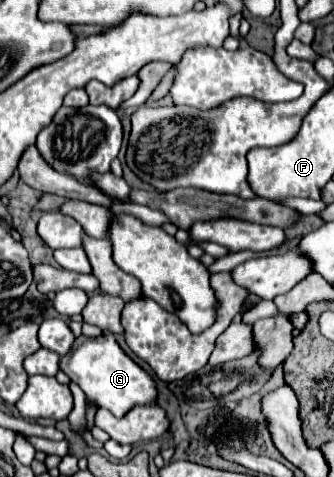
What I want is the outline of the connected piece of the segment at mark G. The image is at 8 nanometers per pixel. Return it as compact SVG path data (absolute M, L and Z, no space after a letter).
M106 332L98 338L76 338L72 350L60 358L60 368L74 380L86 398L100 408L108 408L116 418L122 418L134 406L152 406L158 402L158 388L154 378L142 370L116 342L114 334Z

